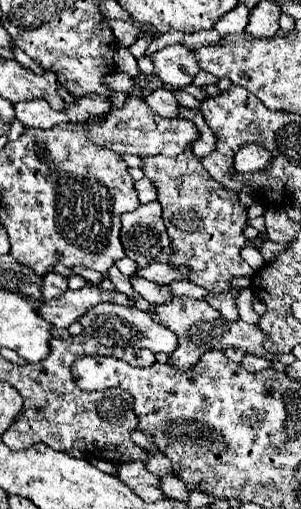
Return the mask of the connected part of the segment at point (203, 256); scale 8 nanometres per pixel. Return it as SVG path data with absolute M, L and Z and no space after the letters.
M192 145L186 153L178 153L178 157L144 157L142 169L158 189L162 217L168 237L174 243L170 265L186 265L190 269L190 281L214 293L228 291L234 277L254 275L254 269L240 257L240 251L246 247L242 229L248 217L238 201L238 193L224 189L206 173L202 161L192 153Z

